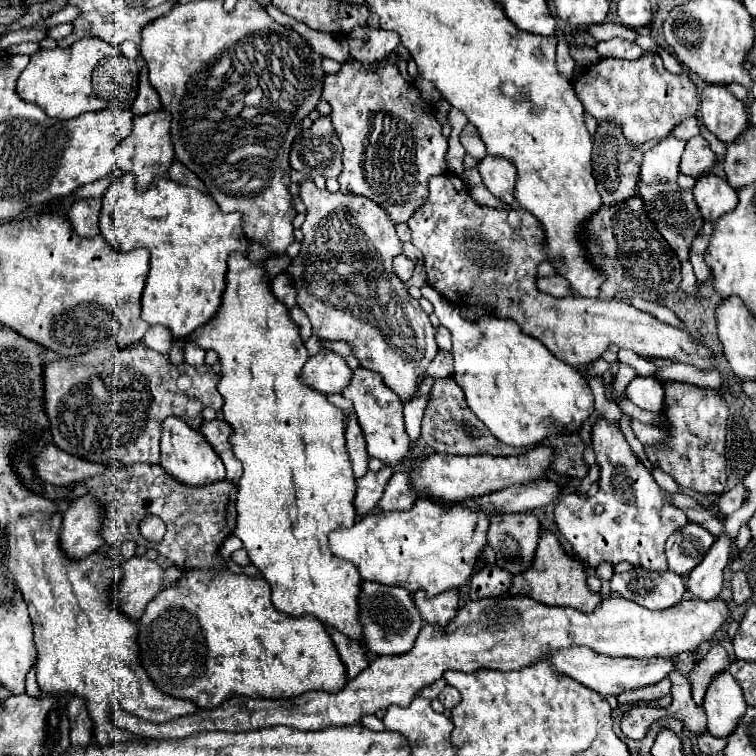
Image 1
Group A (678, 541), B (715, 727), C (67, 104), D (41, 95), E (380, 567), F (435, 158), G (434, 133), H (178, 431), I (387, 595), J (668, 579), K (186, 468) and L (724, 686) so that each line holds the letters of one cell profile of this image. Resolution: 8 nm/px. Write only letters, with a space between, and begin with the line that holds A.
A
B L
C D
E
F G
H K
I
J

